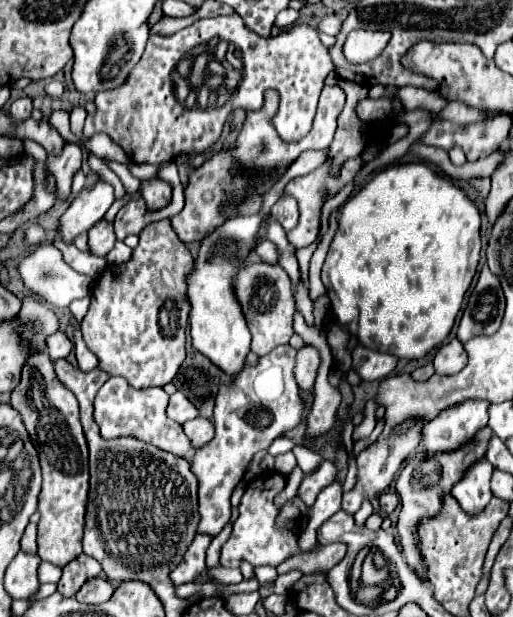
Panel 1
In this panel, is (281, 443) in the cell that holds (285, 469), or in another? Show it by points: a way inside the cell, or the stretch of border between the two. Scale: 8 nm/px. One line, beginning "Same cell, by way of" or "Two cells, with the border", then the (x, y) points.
Two cells, with the border (274, 457), (292, 451)

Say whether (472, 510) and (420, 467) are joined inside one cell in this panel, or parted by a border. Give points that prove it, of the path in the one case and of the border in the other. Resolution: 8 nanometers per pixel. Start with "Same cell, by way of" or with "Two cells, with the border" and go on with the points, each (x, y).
Two cells, with the border (451, 495), (455, 484), (458, 484), (466, 476), (466, 473), (476, 463), (479, 463), (479, 460), (486, 457)

